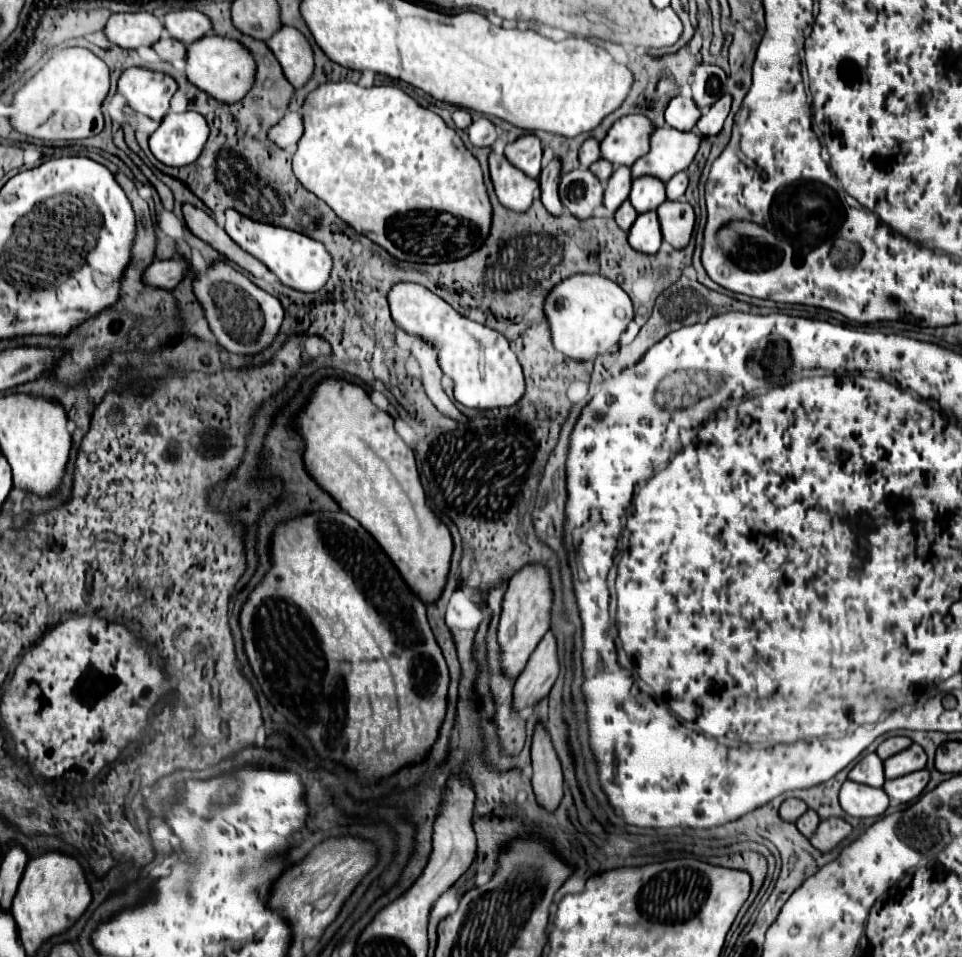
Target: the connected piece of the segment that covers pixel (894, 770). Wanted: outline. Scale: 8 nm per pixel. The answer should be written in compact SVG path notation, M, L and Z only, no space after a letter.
M911 744L901 754L895 754L893 758L885 760L885 778L899 778L905 774L911 774L915 770L925 768L927 754L919 744Z

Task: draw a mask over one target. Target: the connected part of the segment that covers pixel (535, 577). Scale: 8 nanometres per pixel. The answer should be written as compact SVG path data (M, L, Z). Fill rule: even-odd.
M543 564L523 566L511 580L503 600L503 612L499 620L499 644L501 644L501 664L507 676L519 676L525 668L531 652L541 642L551 622L553 606L553 586L551 574Z

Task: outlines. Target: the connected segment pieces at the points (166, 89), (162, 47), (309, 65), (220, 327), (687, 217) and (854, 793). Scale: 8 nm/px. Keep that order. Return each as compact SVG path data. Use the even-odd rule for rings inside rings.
M129 68L121 74L117 90L127 98L127 104L135 112L141 112L141 114L145 114L153 120L161 120L169 110L171 96L177 92L177 82L171 76L161 74L161 72L153 72L153 70L147 70L147 68Z
M209 34L197 42L193 42L189 48L181 44L179 40L171 36L163 36L155 46L155 52L161 56L165 62L175 62L175 60L185 60L187 56L187 78L213 98L225 104L235 104L247 96L247 92L253 88L253 80L257 74L257 66L253 60L253 54L237 40L223 38L217 34Z
M283 26L271 40L267 40L267 46L273 50L273 54L277 54L289 82L295 88L303 88L313 76L315 66L309 40L297 28Z
M213 262L207 272L197 274L193 278L193 294L203 306L213 336L229 352L255 354L263 350L275 338L283 322L281 302L255 286L247 276L237 272L227 262Z
M665 200L659 208L659 222L661 222L661 232L663 240L669 242L673 248L681 250L689 244L693 226L695 226L695 212L689 202L671 202Z
M847 780L839 792L841 808L857 818L877 818L889 806L889 796L883 788L871 788L867 784L855 784Z

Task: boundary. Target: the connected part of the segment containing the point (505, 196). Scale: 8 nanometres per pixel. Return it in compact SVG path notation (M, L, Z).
M493 150L489 154L489 170L497 198L503 206L509 206L511 210L525 210L531 206L539 190L537 180L525 176L505 156L499 156Z

